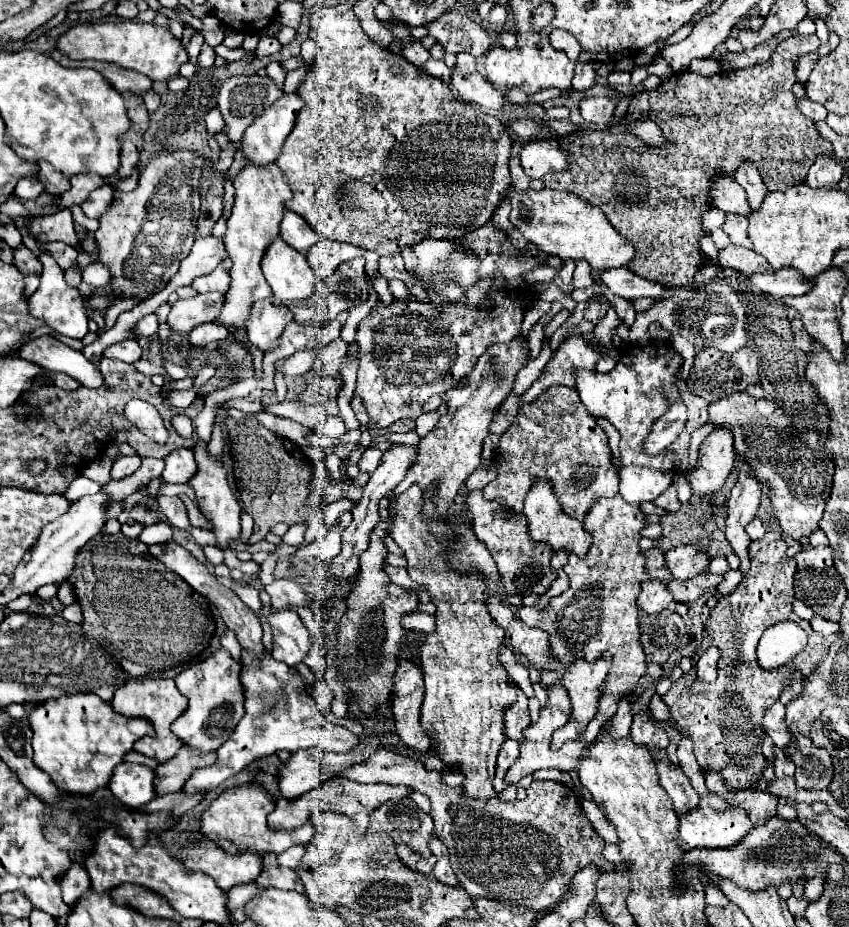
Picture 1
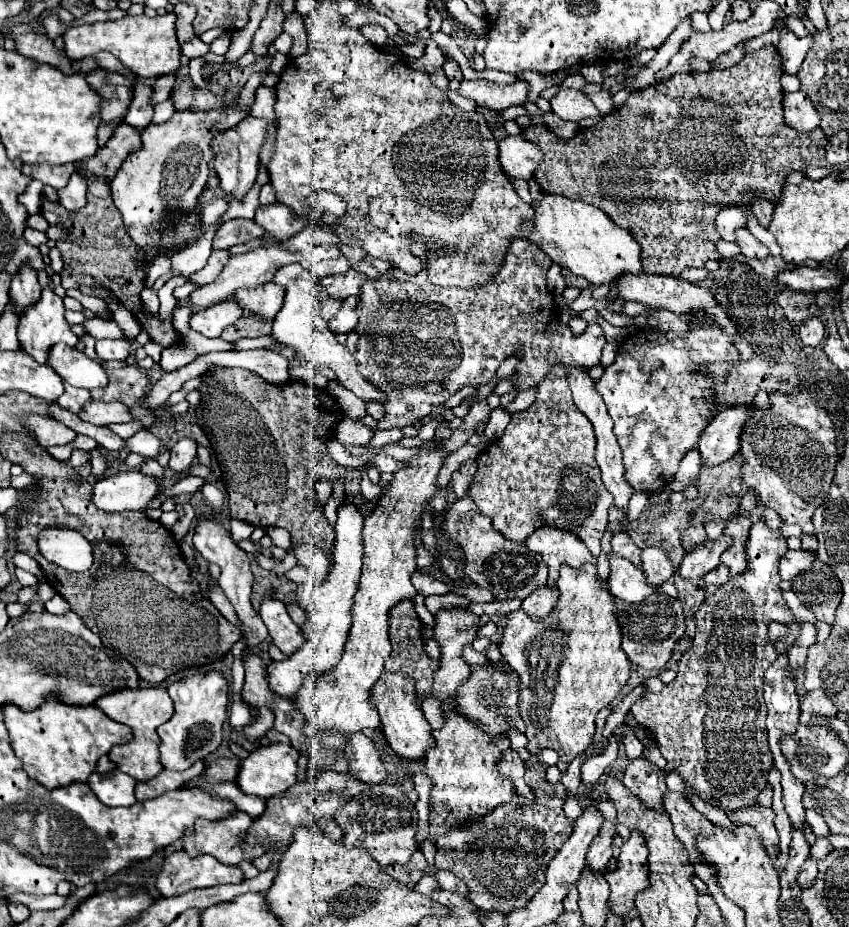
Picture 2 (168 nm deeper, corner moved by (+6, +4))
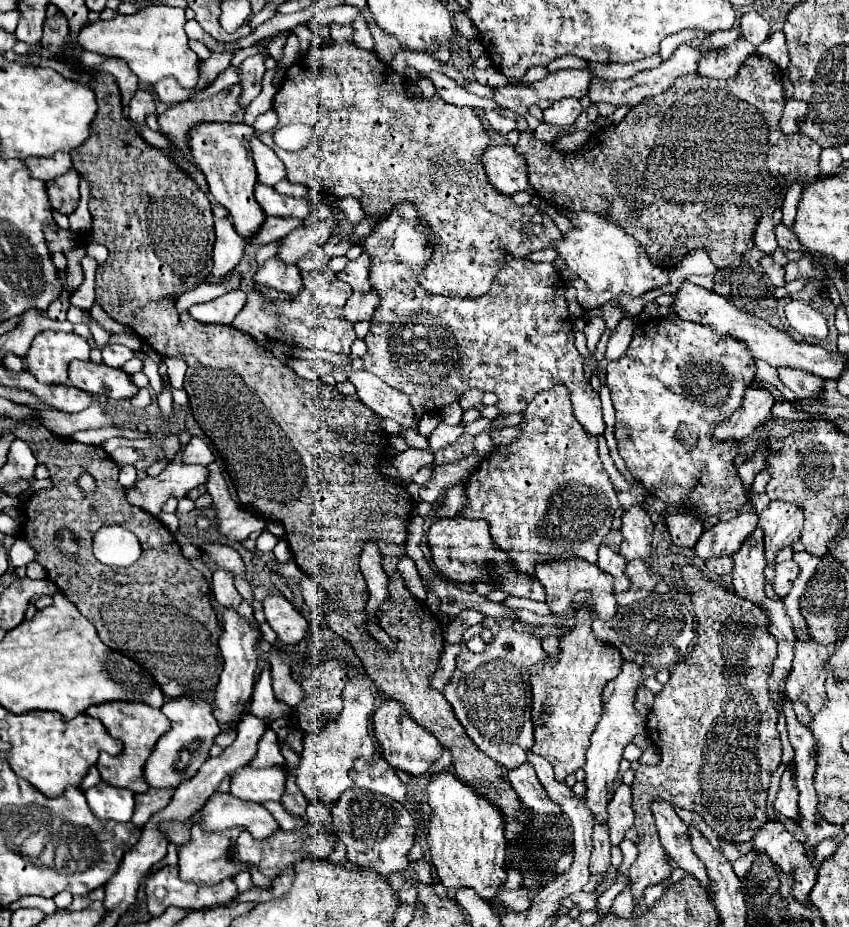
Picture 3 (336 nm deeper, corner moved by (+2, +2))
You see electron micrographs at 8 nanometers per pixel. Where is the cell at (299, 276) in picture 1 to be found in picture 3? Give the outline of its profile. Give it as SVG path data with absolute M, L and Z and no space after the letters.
M350 372L350 382L356 386L358 398L378 416L392 418L404 428L416 426L414 408L408 396L396 388L390 388L378 376L370 372Z

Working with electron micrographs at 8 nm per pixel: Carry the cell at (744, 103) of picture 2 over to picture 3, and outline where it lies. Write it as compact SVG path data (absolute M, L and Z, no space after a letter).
M748 58L742 64L740 72L730 80L708 80L708 78L700 78L700 76L680 76L666 92L652 96L650 100L644 100L642 104L634 106L620 124L610 126L610 128L600 128L598 132L594 132L578 152L560 154L560 152L552 150L548 142L536 140L530 130L520 134L520 140L514 148L518 152L522 152L522 156L526 156L528 182L532 184L536 194L546 204L568 208L572 212L588 210L588 212L612 216L630 236L634 236L646 248L646 252L654 258L654 262L658 262L666 270L670 270L670 266L676 266L682 260L682 256L686 256L686 252L690 252L694 248L706 248L717 268L727 268L742 260L742 256L754 248L754 228L756 228L758 220L764 214L772 214L778 206L782 206L786 190L790 188L790 184L800 182L802 186L806 186L806 184L812 184L814 180L818 180L818 176L820 176L818 158L820 158L822 148L814 140L810 140L808 136L782 134L782 130L778 126L778 122L782 118L782 108L784 108L784 90L782 90L780 68L768 58L762 58L762 62L752 62L752 58Z

